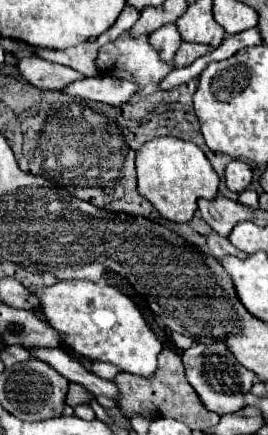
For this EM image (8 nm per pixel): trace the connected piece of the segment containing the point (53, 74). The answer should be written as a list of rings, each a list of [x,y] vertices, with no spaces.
[[[39,56],[23,58],[19,62],[19,72],[29,84],[33,84],[41,90],[63,90],[71,82],[83,78],[83,74],[75,72],[73,68],[67,68],[67,66],[55,64],[55,62],[47,62]]]

